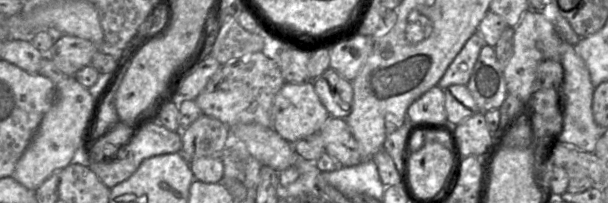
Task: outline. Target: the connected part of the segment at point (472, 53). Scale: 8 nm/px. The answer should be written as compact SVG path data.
M477 29L449 65L442 78L439 80L438 86L441 89L446 89L451 85L467 86L474 65L484 45L484 40Z

